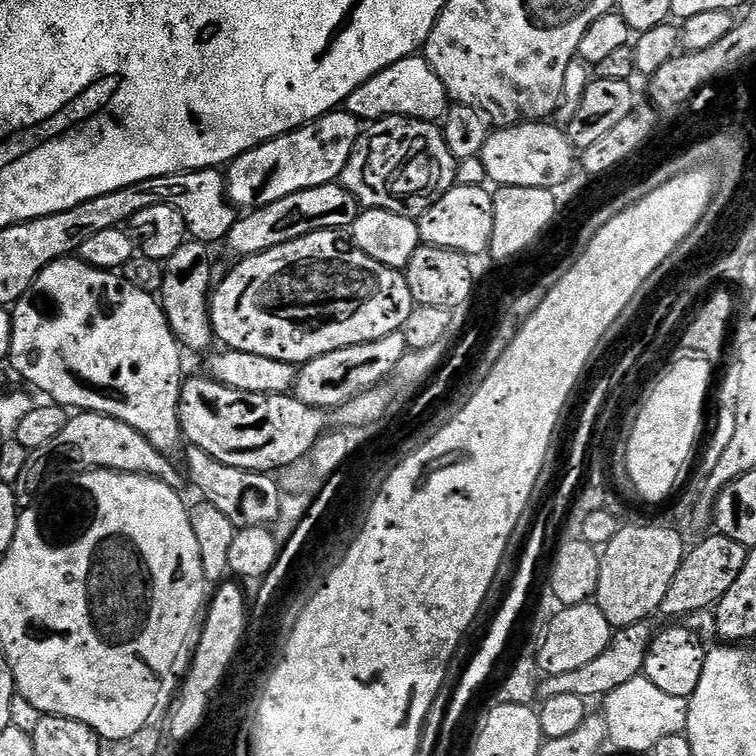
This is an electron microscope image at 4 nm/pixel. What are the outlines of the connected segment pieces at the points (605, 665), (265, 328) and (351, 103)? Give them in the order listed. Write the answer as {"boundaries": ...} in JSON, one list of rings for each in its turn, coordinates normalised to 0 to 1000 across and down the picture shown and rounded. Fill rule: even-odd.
{"boundaries":[[[[853,823],[821,831],[811,840],[802,860],[796,860],[796,865],[791,865],[791,870],[775,876],[775,881],[769,881],[766,886],[754,886],[754,892],[720,894],[712,905],[713,925],[718,927],[722,923],[739,923],[742,918],[759,918],[763,923],[787,929],[788,925],[792,927],[812,913],[817,913],[817,907],[833,902],[833,897],[848,893],[865,840],[865,831],[861,831],[860,827],[861,824]]],[[[438,302],[437,304],[421,304],[405,310],[393,317],[385,317],[377,323],[362,325],[340,339],[325,339],[316,345],[312,356],[310,353],[300,361],[300,365],[291,377],[283,381],[278,392],[280,434],[284,439],[284,448],[298,462],[310,466],[324,466],[325,468],[341,468],[347,474],[362,474],[368,479],[378,479],[401,484],[410,480],[415,474],[426,474],[426,468],[437,468],[442,463],[452,463],[458,458],[474,458],[484,452],[495,452],[500,447],[508,447],[512,442],[530,438],[542,421],[549,407],[549,397],[542,388],[542,378],[538,364],[524,354],[516,354],[484,336],[467,320],[454,306]]],[[[556,71],[521,82],[521,87],[479,108],[479,114],[474,114],[474,119],[468,119],[468,124],[463,124],[458,134],[459,148],[478,161],[496,161],[511,153],[541,153],[545,159],[582,161],[594,142],[595,128],[590,114],[585,114],[585,103],[574,98],[571,89]]]]}

